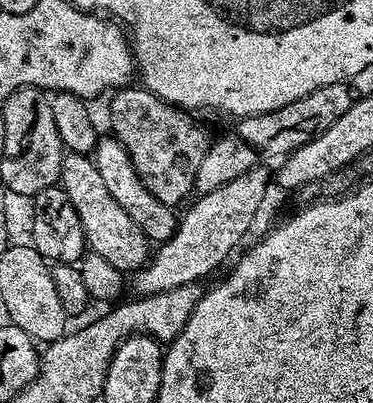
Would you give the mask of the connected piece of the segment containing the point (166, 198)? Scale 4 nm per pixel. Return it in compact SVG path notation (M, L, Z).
M126 87L116 90L109 101L109 121L113 124L112 136L116 137L118 143L125 148L129 156L129 163L133 166L133 172L137 174L137 180L141 186L159 199L159 203L170 207L177 207L177 204L184 199L188 193L194 192L193 180L195 171L203 159L203 155L209 150L210 138L205 138L205 133L193 122L194 114L184 109L178 109L175 105L168 105L161 97L156 97L147 88Z

